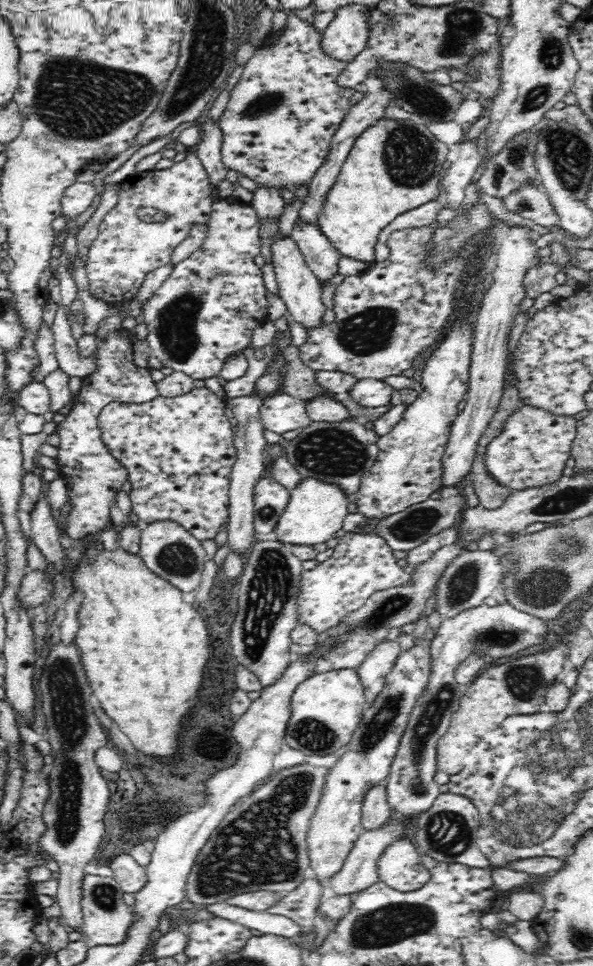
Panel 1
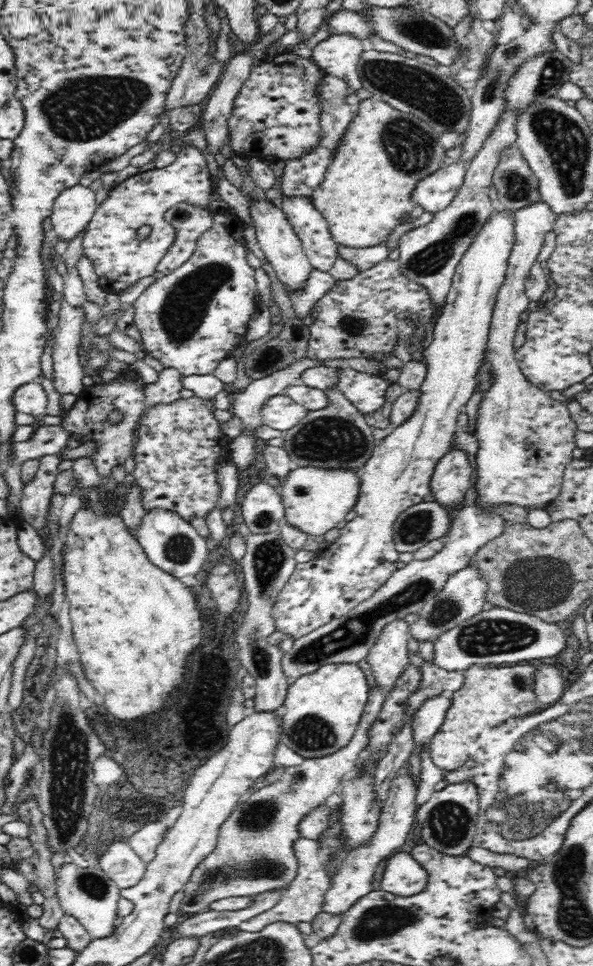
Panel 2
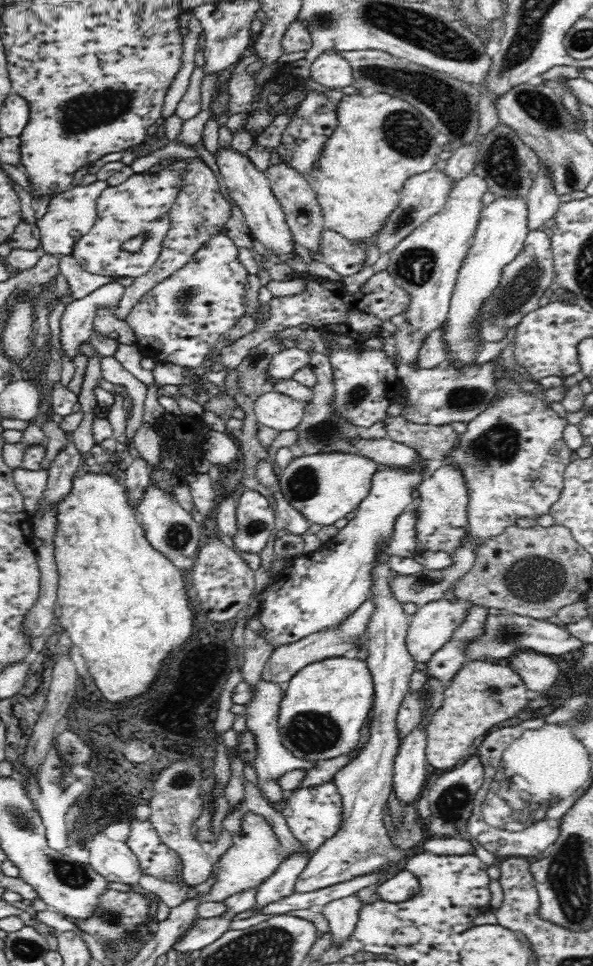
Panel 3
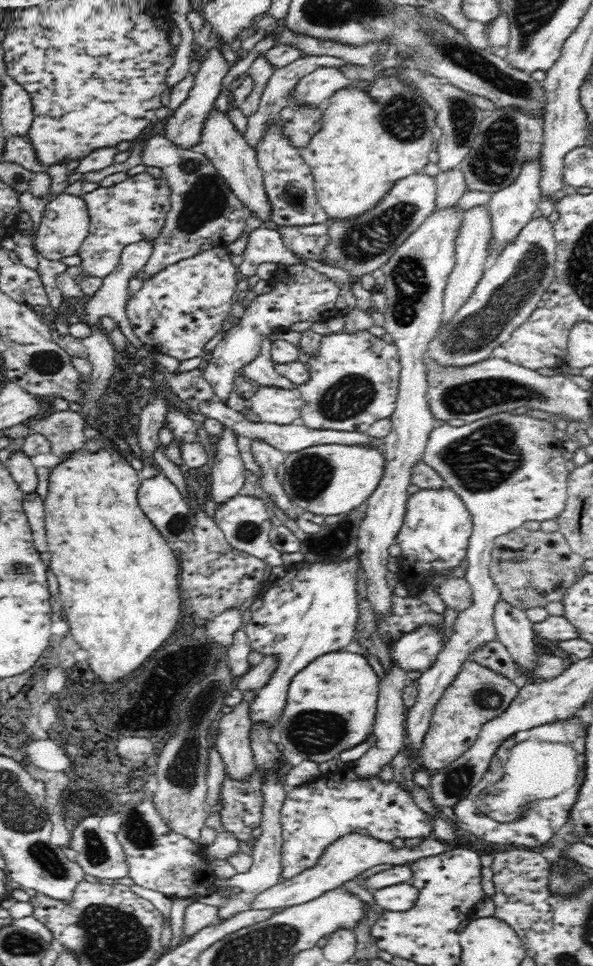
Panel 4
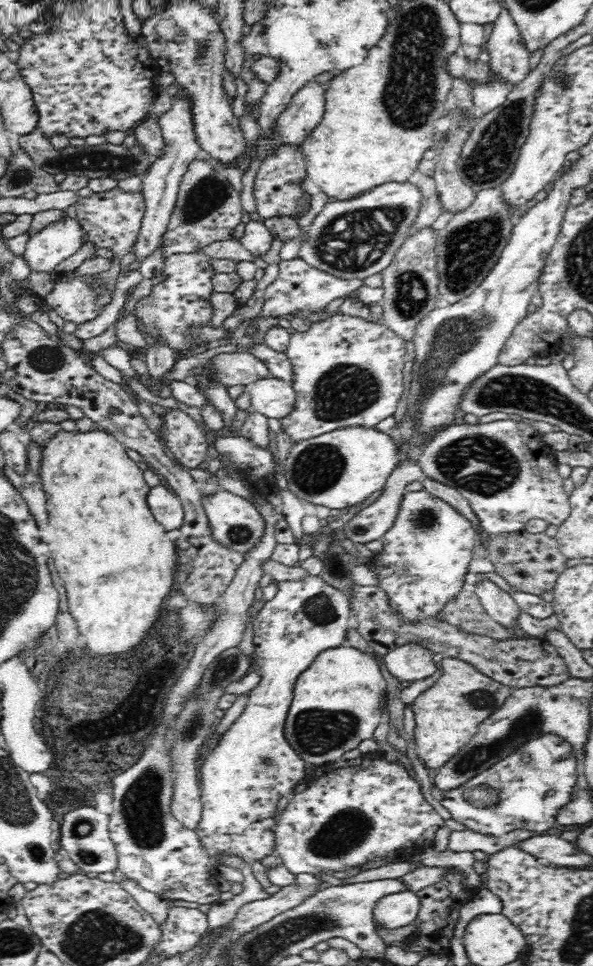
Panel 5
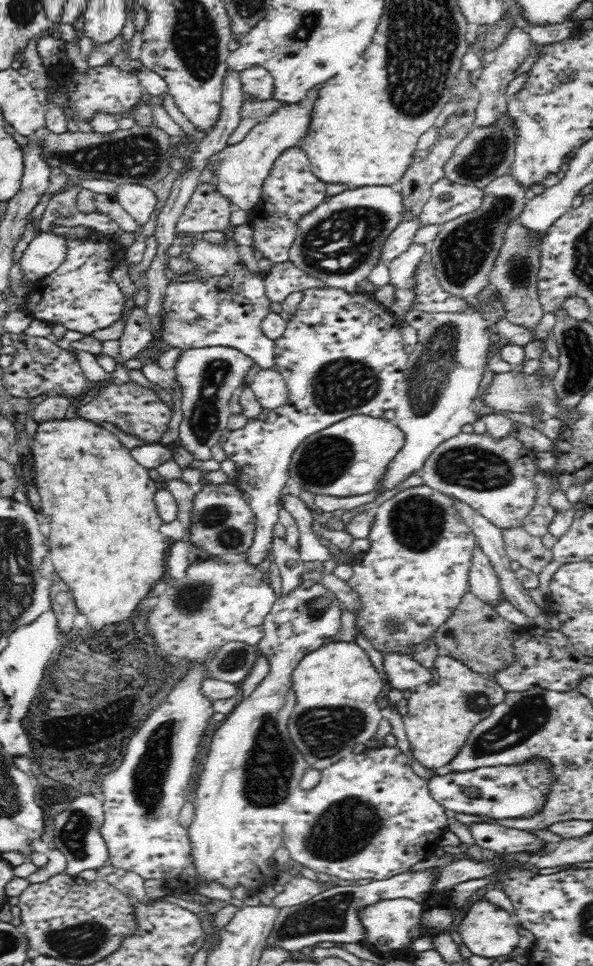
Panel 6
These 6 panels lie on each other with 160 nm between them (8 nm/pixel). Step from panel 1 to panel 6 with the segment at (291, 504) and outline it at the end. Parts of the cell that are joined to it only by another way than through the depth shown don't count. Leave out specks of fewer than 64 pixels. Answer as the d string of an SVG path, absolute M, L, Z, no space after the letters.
M354 414L311 434L293 452L289 476L303 482L300 488L314 494L360 496L376 488L386 468L405 443L405 434L394 422Z

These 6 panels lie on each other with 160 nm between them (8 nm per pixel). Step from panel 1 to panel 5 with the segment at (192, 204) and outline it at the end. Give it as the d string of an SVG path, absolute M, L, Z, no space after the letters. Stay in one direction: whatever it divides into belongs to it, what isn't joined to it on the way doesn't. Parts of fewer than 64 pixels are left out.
M116 187L108 192L94 193L91 198L80 197L72 209L72 214L88 233L90 241L98 248L110 248L114 252L114 257L120 258L137 241L145 209L143 193L128 193Z

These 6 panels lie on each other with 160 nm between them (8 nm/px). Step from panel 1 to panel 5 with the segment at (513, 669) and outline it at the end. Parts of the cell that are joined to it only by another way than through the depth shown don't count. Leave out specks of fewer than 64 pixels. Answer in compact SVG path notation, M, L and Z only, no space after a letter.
M444 657L440 663L443 674L438 682L422 692L411 704L415 719L413 735L416 754L428 769L440 769L456 756L476 734L480 723L498 710L514 690L495 682L462 660Z

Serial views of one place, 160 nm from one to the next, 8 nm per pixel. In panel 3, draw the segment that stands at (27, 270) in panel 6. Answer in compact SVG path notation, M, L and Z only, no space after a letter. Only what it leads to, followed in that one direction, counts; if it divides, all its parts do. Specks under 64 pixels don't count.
M97 180L88 186L77 185L62 191L52 198L47 212L36 220L39 228L40 249L46 254L72 255L74 245L93 227L97 220L96 202L101 192L109 185L104 180Z

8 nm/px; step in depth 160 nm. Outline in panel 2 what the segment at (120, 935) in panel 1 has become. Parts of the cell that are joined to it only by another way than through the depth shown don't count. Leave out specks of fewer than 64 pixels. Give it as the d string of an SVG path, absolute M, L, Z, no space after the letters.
M62 863L55 873L54 883L56 883L54 895L64 915L78 919L94 939L110 936L114 932L118 923L120 888L102 870L95 868L92 863L88 867L80 867L75 863Z

